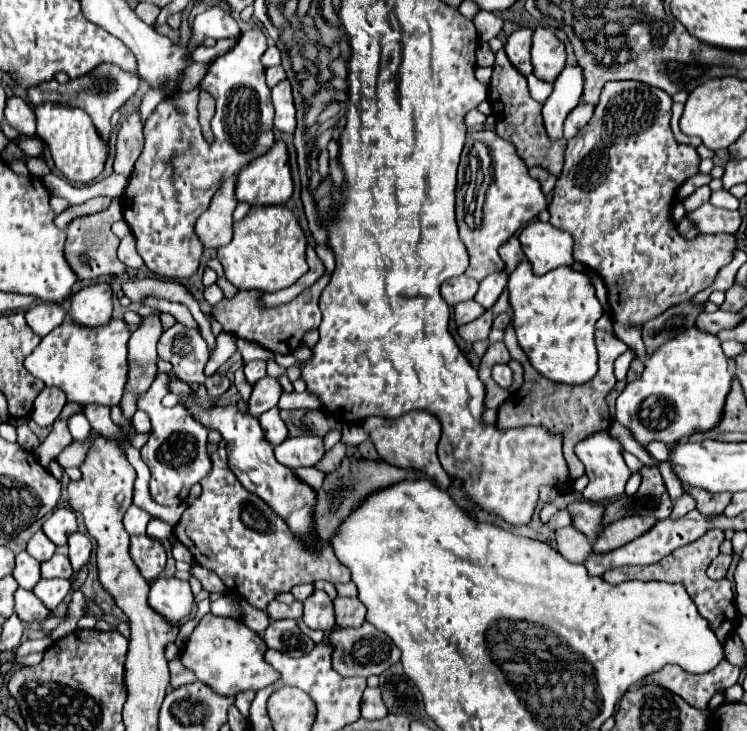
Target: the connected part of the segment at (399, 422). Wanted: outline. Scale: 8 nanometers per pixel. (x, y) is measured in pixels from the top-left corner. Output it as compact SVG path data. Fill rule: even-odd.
M409 412L409 414L405 414L401 418L393 418L393 420L371 416L369 420L363 420L361 426L373 440L383 462L393 464L397 468L405 468L405 470L425 472L443 490L451 486L451 478L447 476L447 472L443 470L443 466L437 460L437 442L441 436L441 426L435 416L431 416L429 412Z

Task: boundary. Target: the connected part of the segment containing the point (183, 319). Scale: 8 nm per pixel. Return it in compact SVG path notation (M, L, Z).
M145 300L147 306L153 306L153 308L159 308L161 312L169 312L179 324L185 324L187 328L197 328L197 322L193 320L191 312L187 310L187 306L183 304L177 304L177 302L169 302L169 300Z

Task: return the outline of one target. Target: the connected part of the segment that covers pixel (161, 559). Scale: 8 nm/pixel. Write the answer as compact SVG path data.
M131 536L129 552L145 580L155 580L163 572L167 556L159 540L153 540L149 536Z

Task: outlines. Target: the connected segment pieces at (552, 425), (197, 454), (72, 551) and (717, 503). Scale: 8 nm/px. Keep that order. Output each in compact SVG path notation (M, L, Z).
M509 326L507 334L505 334L505 346L509 348L511 358L521 362L521 366L525 368L525 384L515 394L511 394L509 400L499 408L497 424L499 424L499 428L517 428L517 426L533 424L533 426L545 426L545 428L549 428L549 432L563 434L563 454L565 454L565 460L569 464L569 474L573 480L583 474L583 464L573 452L575 444L589 438L591 434L597 434L601 430L609 430L609 426L611 426L611 414L609 414L609 406L605 402L605 396L615 386L613 362L617 356L627 352L627 344L623 344L615 334L611 334L607 330L597 330L595 340L597 340L597 354L599 354L597 374L587 384L579 384L579 386L567 384L565 386L565 384L553 384L551 380L545 380L545 376L541 376L529 364L529 358L525 356L521 346L517 344L513 326Z
M157 376L149 386L149 392L137 400L137 406L147 410L151 418L151 436L149 442L141 448L141 458L151 470L151 496L157 504L171 506L187 500L191 486L211 470L211 460L207 454L207 428L203 428L185 408L163 408L161 398L165 394L165 378Z
M75 532L71 538L69 538L69 560L71 560L71 566L75 572L81 570L81 566L85 566L89 562L89 556L91 556L91 542L85 534L81 532Z
M685 486L685 490L691 492L691 496L697 502L697 508L705 514L721 514L725 510L725 506L731 502L729 494L711 494L707 490L701 488L689 488Z

